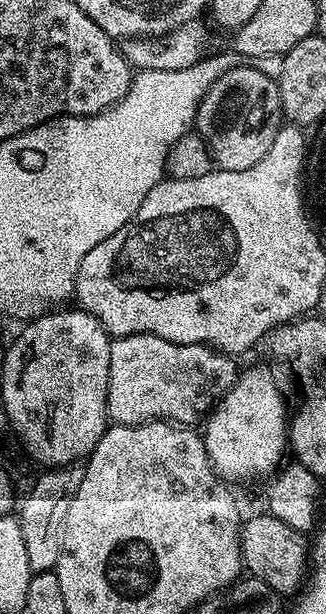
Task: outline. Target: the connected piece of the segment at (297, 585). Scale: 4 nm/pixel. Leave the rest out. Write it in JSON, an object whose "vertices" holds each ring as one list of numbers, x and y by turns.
{"vertices":[[267,512,245,517,240,528,240,560,249,575,262,580,281,596,295,595,301,589,310,566,310,542,301,531,282,524]]}

